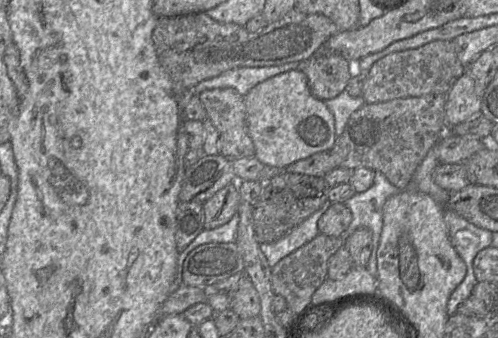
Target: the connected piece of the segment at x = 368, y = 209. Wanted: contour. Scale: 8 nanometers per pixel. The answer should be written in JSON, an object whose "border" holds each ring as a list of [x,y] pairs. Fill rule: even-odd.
{"border":[[[375,171],[373,185],[365,192],[356,192],[352,198],[344,203],[352,213],[352,221],[339,237],[344,245],[348,237],[357,229],[366,227],[371,231],[371,254],[366,268],[377,279],[377,251],[383,227],[383,206],[390,197],[399,194],[403,190],[391,184],[380,171]]]}

